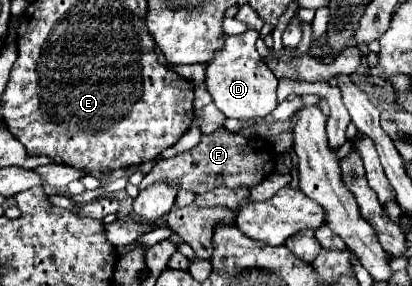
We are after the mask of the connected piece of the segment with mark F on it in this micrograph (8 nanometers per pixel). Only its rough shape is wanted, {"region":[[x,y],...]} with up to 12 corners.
{"region":[[219,127],[155,163],[139,189],[179,179],[205,193],[253,189],[275,171],[269,143]]}

